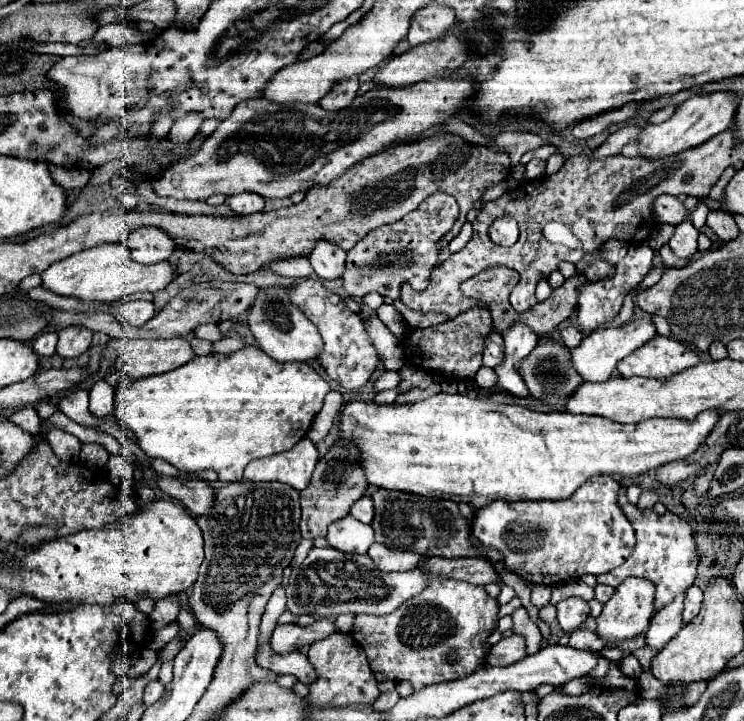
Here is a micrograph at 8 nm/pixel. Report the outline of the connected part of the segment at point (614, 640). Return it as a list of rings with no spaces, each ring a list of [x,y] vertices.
[[[626,579],[616,593],[610,597],[608,603],[604,603],[602,613],[596,617],[596,635],[606,643],[606,645],[620,645],[624,641],[630,641],[634,637],[638,637],[640,633],[644,633],[650,625],[650,619],[654,615],[652,611],[652,595],[654,589],[650,585],[650,581],[644,579]]]

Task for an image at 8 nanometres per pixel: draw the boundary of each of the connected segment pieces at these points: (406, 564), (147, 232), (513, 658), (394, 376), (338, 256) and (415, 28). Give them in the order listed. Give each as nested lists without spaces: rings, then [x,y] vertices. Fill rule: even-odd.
[[[381,543],[372,544],[367,554],[370,555],[374,565],[378,565],[384,571],[408,571],[408,569],[414,569],[420,563],[418,553],[392,551]]]
[[[138,227],[126,237],[126,247],[138,263],[156,263],[170,257],[174,241],[156,227]]]
[[[510,635],[510,637],[504,637],[500,643],[496,643],[492,647],[492,657],[488,657],[488,661],[494,667],[508,667],[512,663],[522,661],[526,655],[528,653],[526,653],[524,637]]]
[[[386,371],[386,373],[382,373],[382,375],[374,381],[372,389],[374,389],[374,391],[386,391],[386,389],[394,389],[398,383],[400,383],[398,373],[396,373],[396,371]]]
[[[328,239],[316,241],[312,253],[310,253],[310,263],[314,267],[314,273],[322,279],[338,279],[340,273],[344,271],[344,257],[346,251],[334,245]]]
[[[428,5],[416,13],[412,21],[412,31],[408,33],[410,45],[422,45],[446,35],[446,31],[456,23],[452,9],[444,5]]]

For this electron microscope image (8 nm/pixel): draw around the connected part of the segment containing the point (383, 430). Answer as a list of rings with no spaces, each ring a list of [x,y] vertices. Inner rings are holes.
[[[438,393],[426,401],[414,401],[414,403],[406,403],[406,405],[374,405],[374,401],[352,401],[344,407],[342,417],[340,417],[340,439],[356,439],[358,447],[360,447],[360,461],[364,463],[366,469],[366,479],[370,485],[378,485],[384,489],[392,489],[392,491],[408,491],[408,493],[416,493],[416,495],[424,495],[424,497],[436,497],[436,499],[450,499],[456,503],[472,503],[476,509],[490,505],[496,499],[506,499],[506,501],[542,501],[542,499],[552,499],[552,501],[560,501],[560,499],[568,499],[570,495],[576,493],[576,489],[580,489],[590,477],[594,475],[620,475],[620,477],[636,477],[642,473],[648,473],[652,469],[658,469],[662,463],[672,463],[672,461],[680,461],[686,459],[688,455],[696,453],[700,449],[700,445],[708,439],[708,435],[712,433],[714,425],[720,421],[722,413],[718,409],[710,409],[700,413],[694,421],[688,419],[646,419],[640,423],[630,423],[630,425],[622,425],[622,423],[614,423],[610,419],[604,417],[592,417],[592,415],[572,415],[572,413],[536,413],[530,409],[520,409],[518,405],[498,405],[498,403],[490,403],[490,401],[482,401],[482,399],[470,399],[466,395],[448,395],[448,393]]]

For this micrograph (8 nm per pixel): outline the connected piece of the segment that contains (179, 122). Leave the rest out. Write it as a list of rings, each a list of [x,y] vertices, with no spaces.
[[[184,113],[174,121],[170,129],[170,137],[176,137],[176,141],[190,141],[198,133],[202,121],[204,117],[200,113]]]

